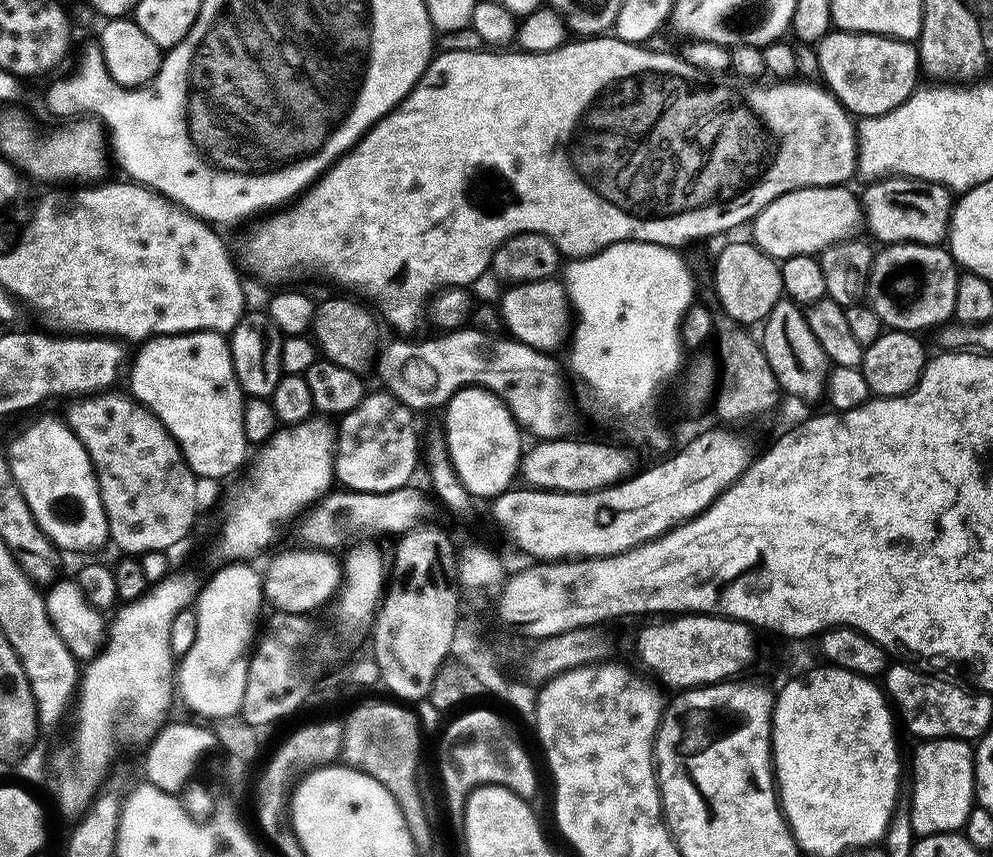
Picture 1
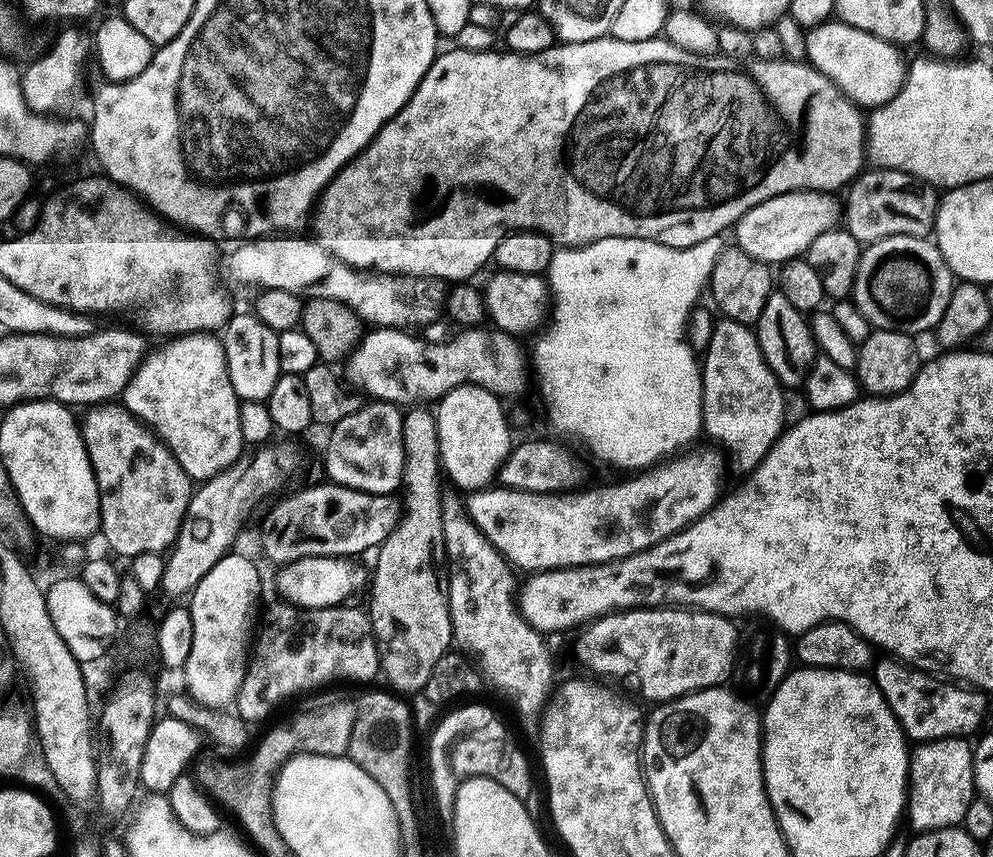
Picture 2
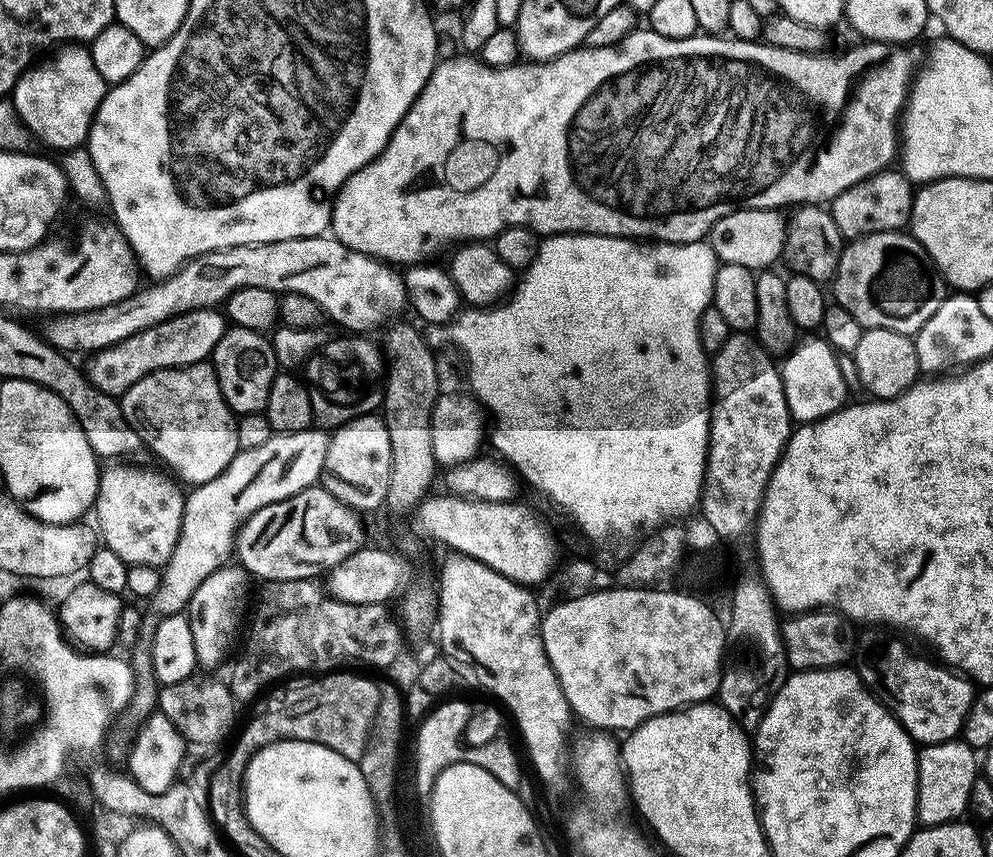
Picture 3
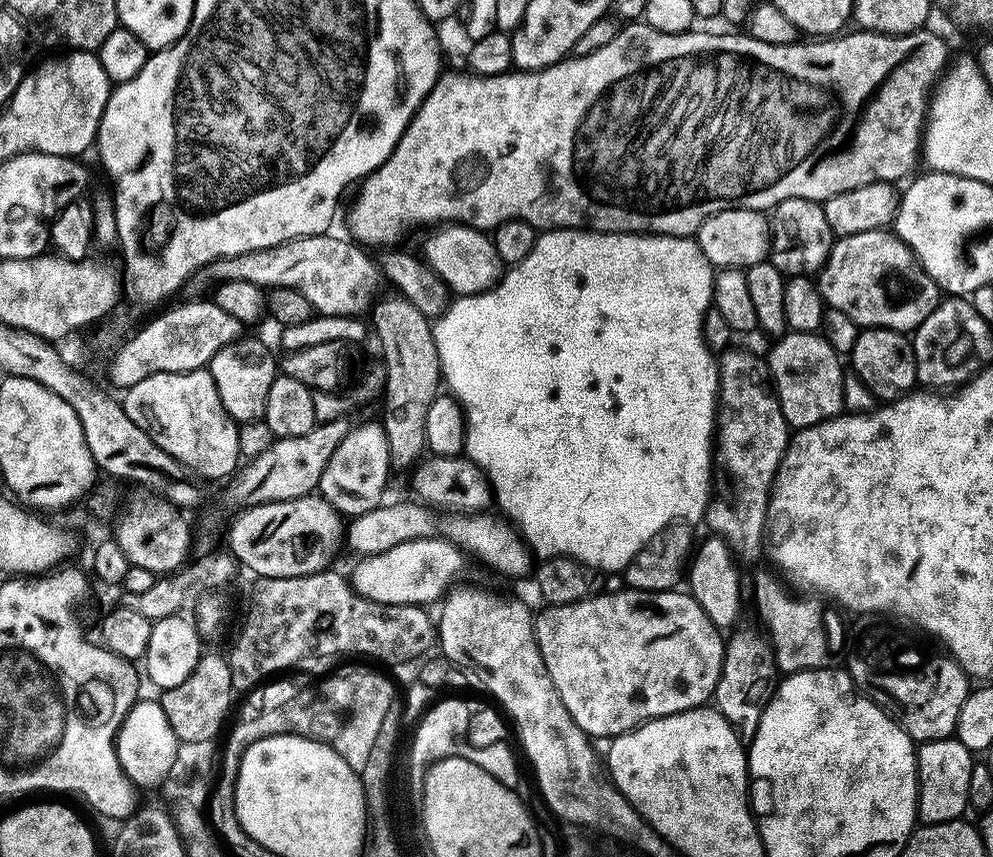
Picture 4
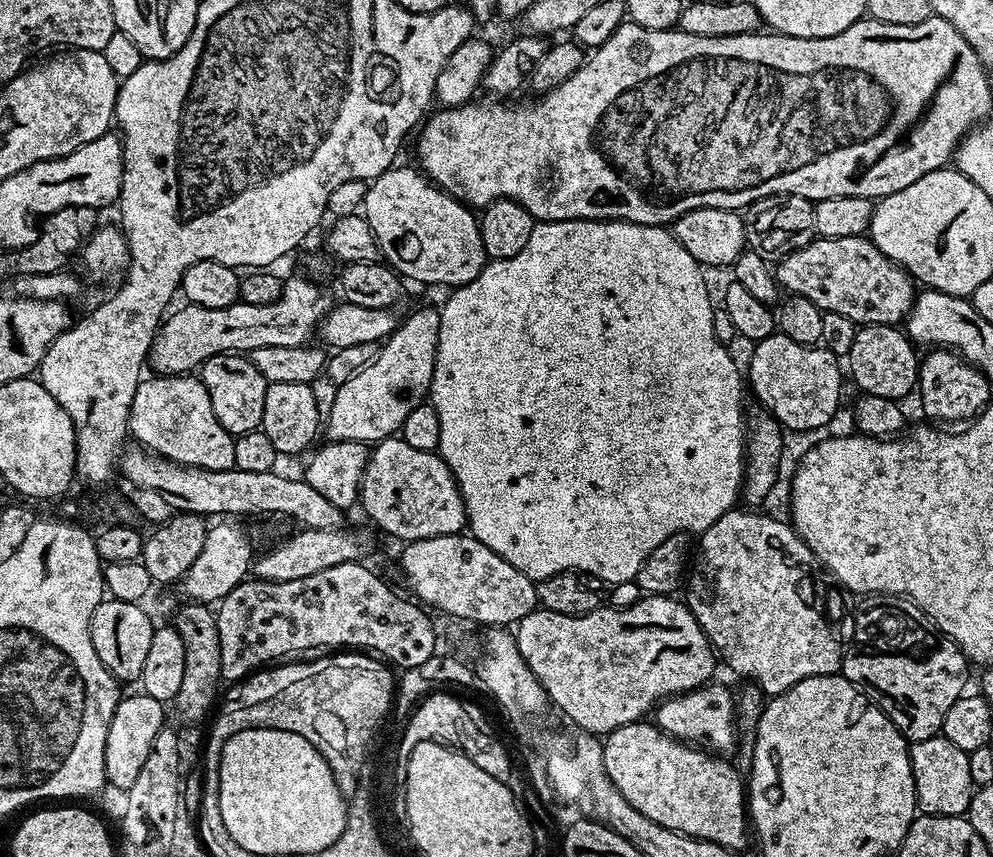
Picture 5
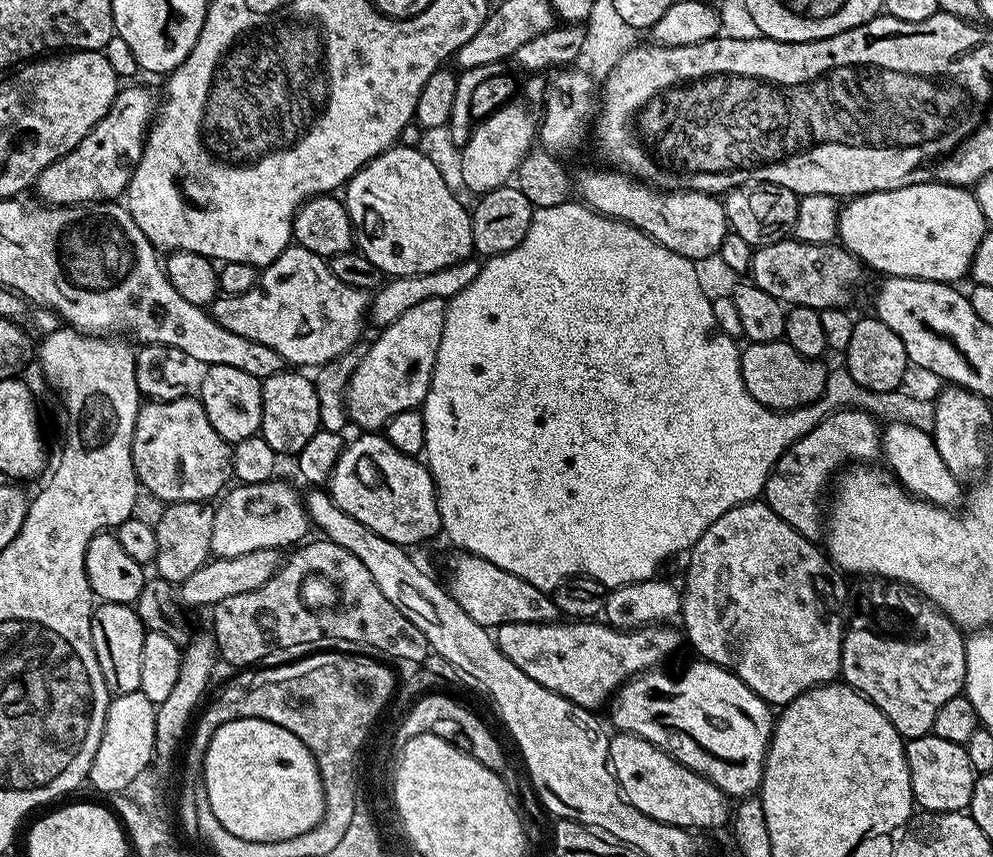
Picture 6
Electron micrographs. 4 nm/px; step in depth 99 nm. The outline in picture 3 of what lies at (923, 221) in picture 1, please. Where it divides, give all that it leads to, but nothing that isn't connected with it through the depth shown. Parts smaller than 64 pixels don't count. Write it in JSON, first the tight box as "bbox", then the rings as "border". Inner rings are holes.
{"bbox":[830,171,914,238],"border":[[[877,171],[867,180],[859,180],[852,188],[830,201],[830,211],[841,236],[859,238],[875,232],[895,232],[903,229],[912,219],[914,184],[899,171]]]}

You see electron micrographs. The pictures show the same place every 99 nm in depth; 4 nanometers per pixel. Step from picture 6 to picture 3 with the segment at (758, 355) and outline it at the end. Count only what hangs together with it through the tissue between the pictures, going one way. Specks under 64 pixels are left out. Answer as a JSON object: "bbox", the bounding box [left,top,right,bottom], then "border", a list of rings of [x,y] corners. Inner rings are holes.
{"bbox":[780,338,850,423],"border":[[[822,338],[801,341],[783,359],[780,373],[787,406],[791,417],[797,423],[820,420],[832,412],[839,411],[847,403],[850,393],[840,372],[837,353],[832,345]]]}

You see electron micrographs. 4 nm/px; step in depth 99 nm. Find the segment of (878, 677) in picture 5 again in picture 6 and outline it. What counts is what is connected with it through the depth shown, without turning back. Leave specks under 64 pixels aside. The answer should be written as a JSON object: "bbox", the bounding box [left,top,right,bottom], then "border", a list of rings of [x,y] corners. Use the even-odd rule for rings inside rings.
{"bbox":[840,608,966,741],"border":[[[939,608],[928,612],[916,640],[920,644],[884,644],[868,632],[845,631],[840,659],[843,683],[884,711],[905,741],[931,733],[939,708],[963,693],[966,678],[965,637]]]}

